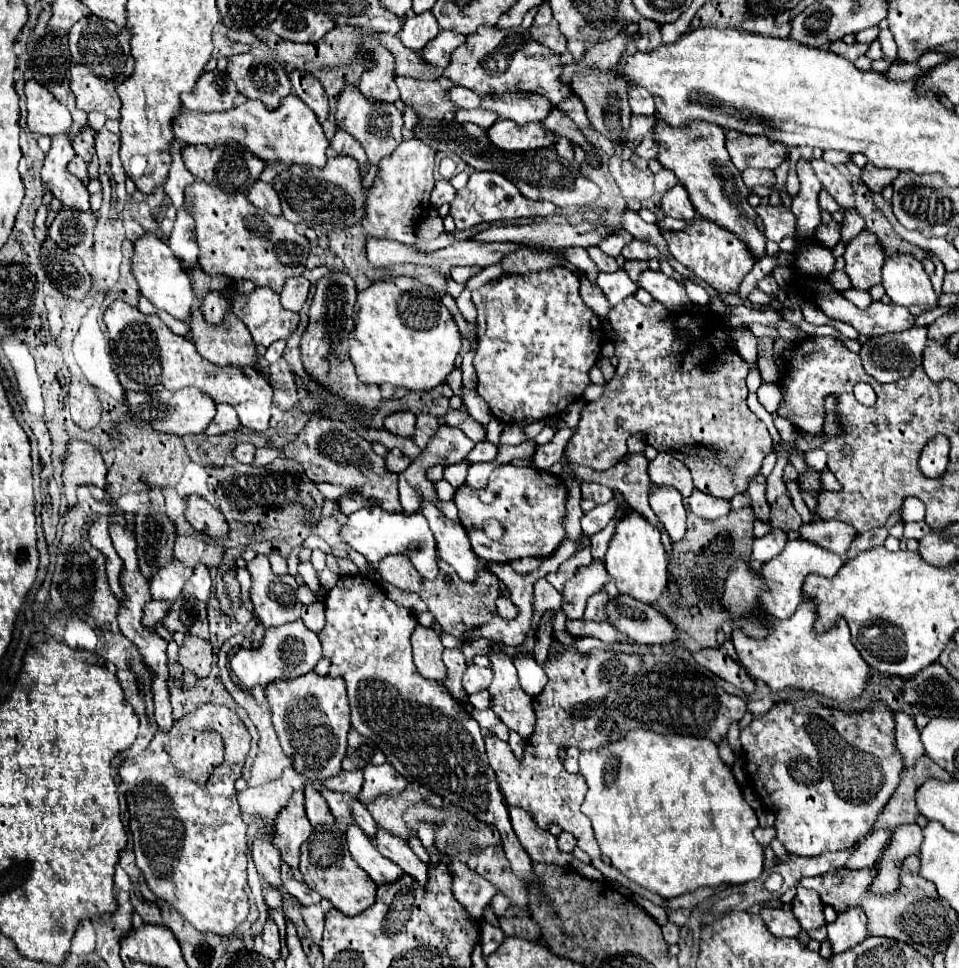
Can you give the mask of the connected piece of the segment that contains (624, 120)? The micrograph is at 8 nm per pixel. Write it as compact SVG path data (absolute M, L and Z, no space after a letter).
M590 69L586 73L576 73L572 77L570 85L574 87L576 95L582 99L592 127L596 131L600 131L604 137L608 137L610 141L622 143L626 133L628 133L630 117L632 117L632 111L630 111L630 105L628 105L626 79L618 77L618 73L614 73L614 69L608 69L604 73L598 71L598 69Z

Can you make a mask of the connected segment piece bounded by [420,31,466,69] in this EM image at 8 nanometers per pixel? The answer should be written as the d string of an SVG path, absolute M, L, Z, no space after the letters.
M440 31L438 37L434 41L430 41L430 45L426 45L426 49L420 51L420 55L434 67L444 69L450 63L450 53L462 45L462 41L466 41L466 35L460 33L450 33L450 31Z

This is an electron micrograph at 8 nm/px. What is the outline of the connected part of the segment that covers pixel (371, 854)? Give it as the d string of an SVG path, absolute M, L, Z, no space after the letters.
M348 825L344 835L352 859L370 875L376 885L394 883L400 879L402 869L398 869L398 865L394 865L390 859L382 857L382 853L378 853L378 849L372 845L372 839L366 837L358 825Z

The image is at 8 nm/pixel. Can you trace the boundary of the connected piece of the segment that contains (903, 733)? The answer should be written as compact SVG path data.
M896 713L896 745L904 755L904 767L916 763L916 759L924 753L924 745L920 741L920 731L916 729L916 721L908 713Z

